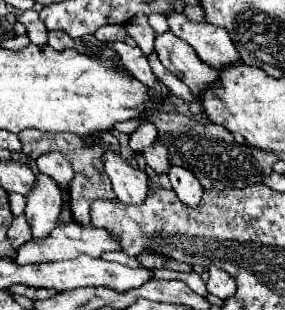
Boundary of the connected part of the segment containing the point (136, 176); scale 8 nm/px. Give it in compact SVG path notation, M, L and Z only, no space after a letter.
M107 151L107 155L103 155L103 161L117 199L125 205L143 203L149 193L147 173L143 169L129 167L127 161L113 151Z

